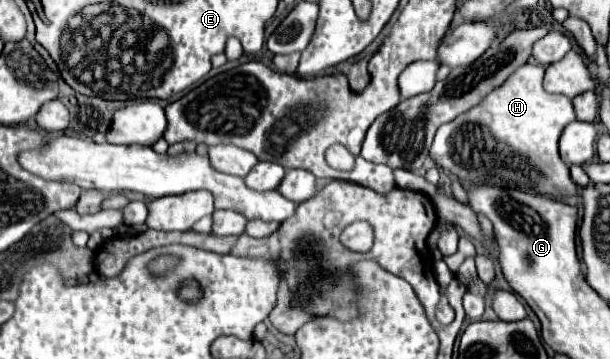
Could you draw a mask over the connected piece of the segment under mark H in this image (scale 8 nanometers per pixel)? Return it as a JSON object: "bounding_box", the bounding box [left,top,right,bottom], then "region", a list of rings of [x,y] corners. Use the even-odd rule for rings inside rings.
{"bounding_box":[431,66,579,198],"region":[[[521,66],[503,86],[487,94],[479,106],[443,124],[431,146],[435,164],[453,172],[463,182],[475,182],[487,178],[487,174],[495,174],[513,180],[521,190],[533,190],[553,198],[577,194],[579,190],[569,178],[569,166],[559,156],[561,132],[569,122],[577,120],[575,110],[567,96],[543,90],[543,76],[543,66]],[[481,130],[487,130],[493,140],[481,140]]]}

